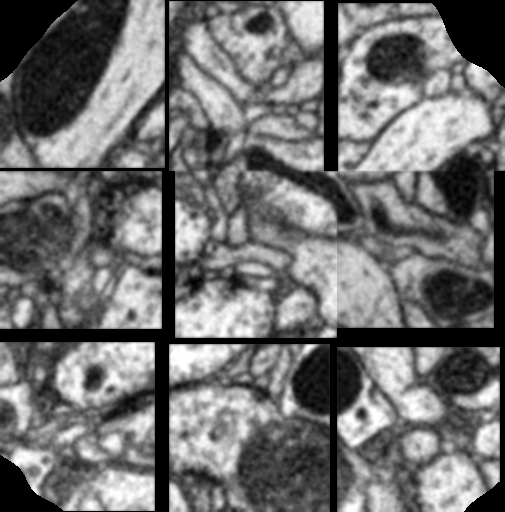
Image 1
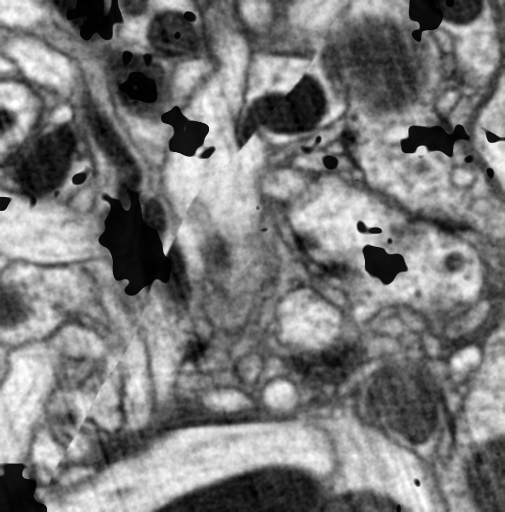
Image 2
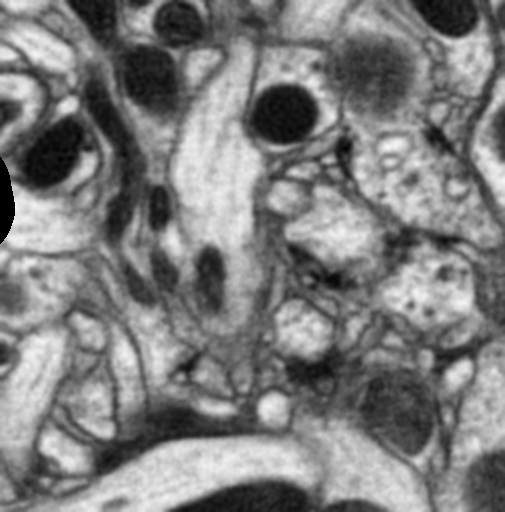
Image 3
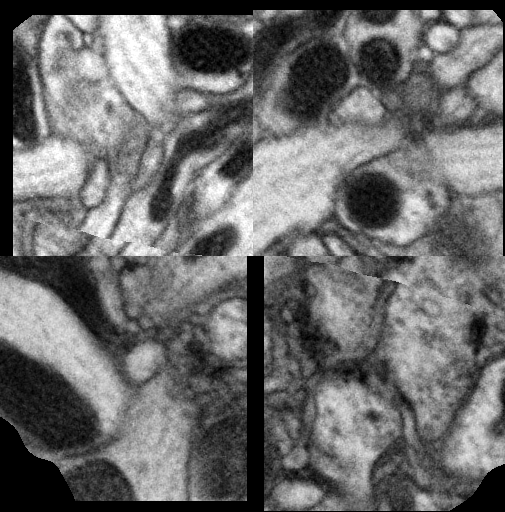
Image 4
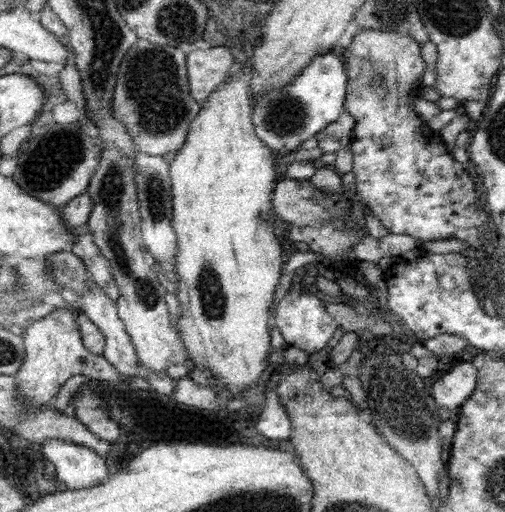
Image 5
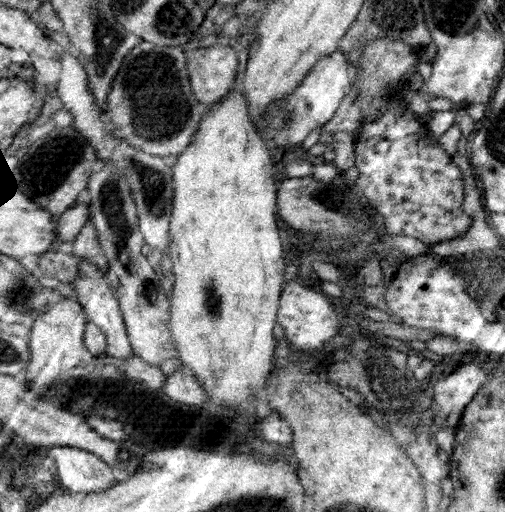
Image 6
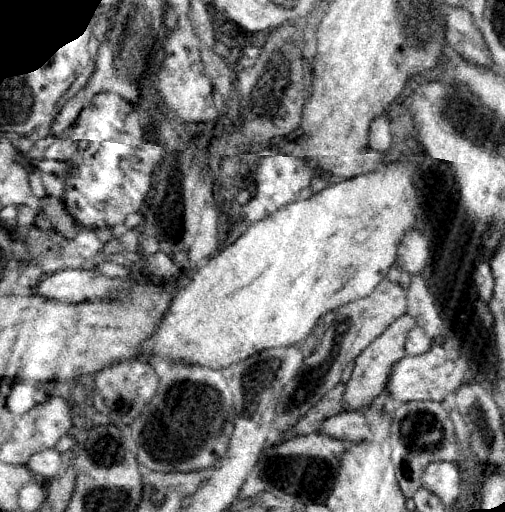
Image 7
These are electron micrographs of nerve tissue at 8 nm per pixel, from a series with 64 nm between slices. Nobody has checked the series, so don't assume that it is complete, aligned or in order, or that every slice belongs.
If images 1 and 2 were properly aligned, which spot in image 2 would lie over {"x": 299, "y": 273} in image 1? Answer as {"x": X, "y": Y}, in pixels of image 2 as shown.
{"x": 247, "y": 202}

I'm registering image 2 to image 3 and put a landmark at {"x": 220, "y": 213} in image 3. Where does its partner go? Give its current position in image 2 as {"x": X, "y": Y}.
{"x": 227, "y": 202}

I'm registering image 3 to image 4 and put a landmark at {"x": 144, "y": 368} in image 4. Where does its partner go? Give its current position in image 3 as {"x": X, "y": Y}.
{"x": 279, "y": 418}

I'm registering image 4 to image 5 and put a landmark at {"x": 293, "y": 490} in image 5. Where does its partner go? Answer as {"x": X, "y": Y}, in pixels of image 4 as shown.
{"x": 96, "y": 423}

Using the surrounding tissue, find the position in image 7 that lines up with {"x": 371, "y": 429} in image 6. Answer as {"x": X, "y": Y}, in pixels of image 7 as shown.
{"x": 325, "y": 63}

